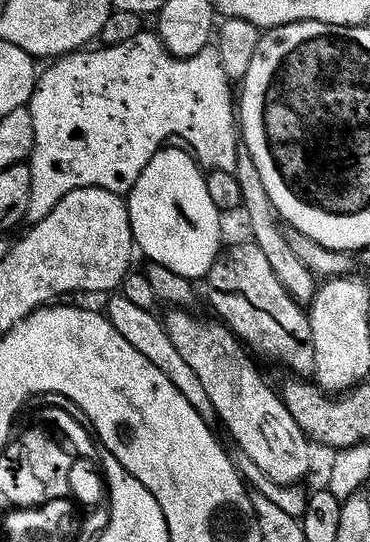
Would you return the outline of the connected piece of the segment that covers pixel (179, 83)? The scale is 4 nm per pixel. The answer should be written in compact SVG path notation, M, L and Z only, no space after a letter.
M141 30L134 34L134 38L126 38L126 42L117 44L106 44L97 47L97 52L88 52L89 50L79 50L70 52L67 55L57 56L51 61L48 69L41 71L36 77L36 85L30 94L26 105L30 114L30 122L34 124L34 146L32 152L27 158L28 169L30 170L30 202L28 203L27 219L35 222L41 220L70 190L75 188L105 188L111 192L121 194L127 193L129 188L134 186L138 174L146 166L146 162L153 157L165 143L167 136L181 136L183 143L194 153L197 161L205 169L226 170L234 172L235 170L235 146L238 141L238 112L234 107L234 88L230 83L228 76L222 70L220 59L216 53L215 47L207 46L200 53L192 57L182 57L176 59L164 48L163 42L155 31Z

